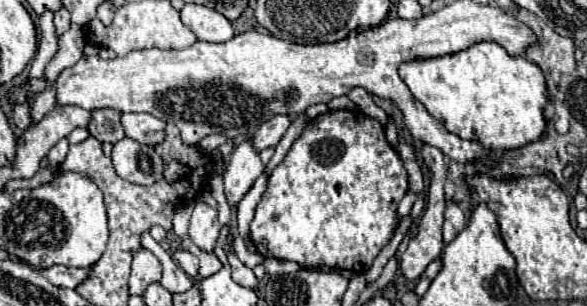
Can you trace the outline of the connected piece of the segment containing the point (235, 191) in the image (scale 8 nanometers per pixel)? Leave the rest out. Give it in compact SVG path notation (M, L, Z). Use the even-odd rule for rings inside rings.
M253 137L245 139L243 143L235 145L227 169L223 173L225 183L225 195L231 207L235 207L243 195L251 189L253 181L263 173L263 163L259 159L257 149L253 147Z

